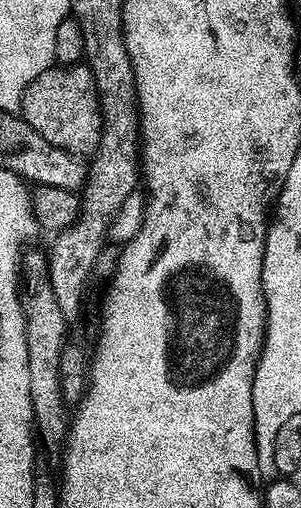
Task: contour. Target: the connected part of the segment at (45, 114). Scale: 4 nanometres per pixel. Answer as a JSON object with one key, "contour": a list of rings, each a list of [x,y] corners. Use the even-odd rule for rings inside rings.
{"contour":[[[85,63],[67,65],[65,67],[51,67],[46,69],[24,91],[20,116],[32,126],[48,143],[69,153],[90,155],[102,143],[102,110],[98,104],[98,87],[90,66]]]}

